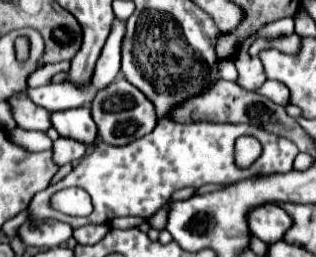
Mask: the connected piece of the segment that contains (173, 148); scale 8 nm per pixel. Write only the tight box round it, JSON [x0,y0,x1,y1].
[31,119,299,227]

